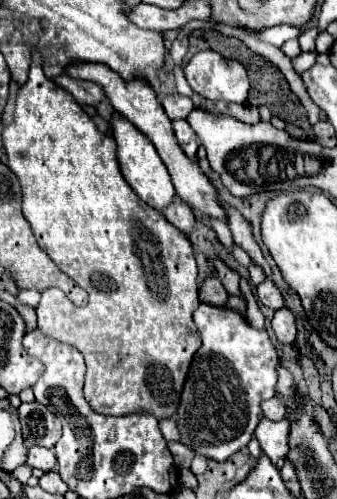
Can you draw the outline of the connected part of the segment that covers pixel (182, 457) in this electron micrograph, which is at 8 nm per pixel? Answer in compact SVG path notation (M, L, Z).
M171 441L167 442L167 447L171 452L175 464L177 465L178 468L180 469L190 468L192 459L195 455L192 448L179 442L171 442Z

